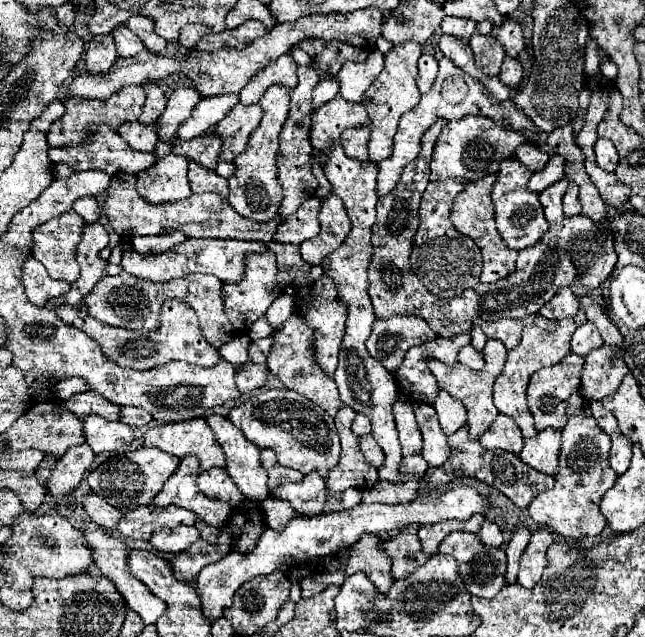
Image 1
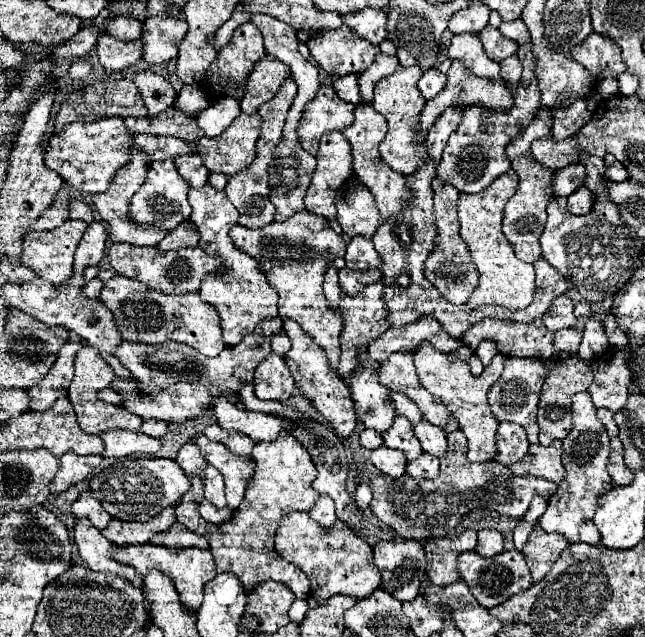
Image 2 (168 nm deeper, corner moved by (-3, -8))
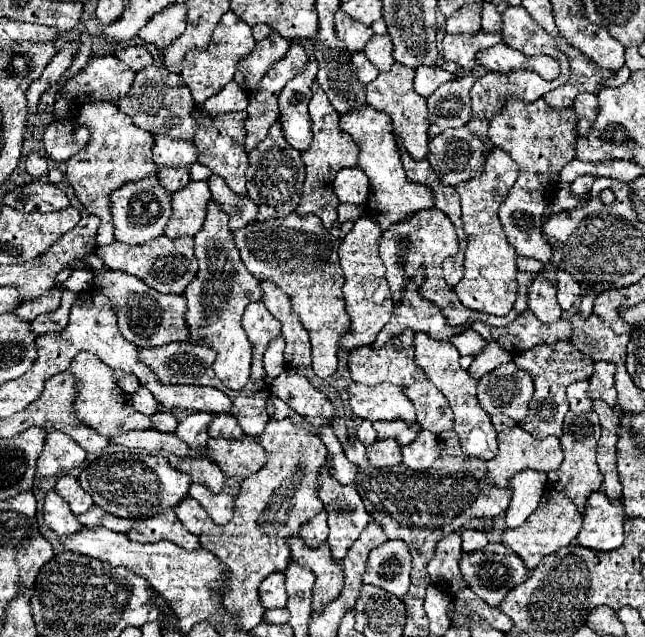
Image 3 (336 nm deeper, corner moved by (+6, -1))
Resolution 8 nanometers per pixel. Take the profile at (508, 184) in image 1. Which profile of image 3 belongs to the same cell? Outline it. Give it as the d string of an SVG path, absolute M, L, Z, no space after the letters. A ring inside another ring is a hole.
M511 97L505 107L497 115L493 115L489 131L489 139L495 143L495 147L505 151L519 165L519 177L509 189L507 199L499 207L499 219L507 233L507 239L519 255L547 263L551 257L551 247L541 237L541 217L545 207L551 203L551 197L555 197L559 171L575 157L575 113L571 109L557 111L543 99L521 103ZM535 131L543 131L543 137Z

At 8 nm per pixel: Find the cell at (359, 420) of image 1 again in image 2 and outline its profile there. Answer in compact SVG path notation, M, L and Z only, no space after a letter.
M364 430L364 432L360 434L360 446L362 446L362 448L374 450L374 448L378 448L380 444L382 444L382 436L380 436L378 432L374 432L374 430Z

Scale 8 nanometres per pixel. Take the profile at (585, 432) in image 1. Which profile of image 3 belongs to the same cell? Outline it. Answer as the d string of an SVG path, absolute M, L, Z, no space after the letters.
M587 380L575 382L567 387L569 413L565 415L563 435L561 435L561 449L565 453L565 459L559 465L559 469L547 473L549 487L559 491L559 493L565 493L577 505L579 513L583 513L589 493L601 489L601 471L599 471L597 461L595 461L595 447L597 447L599 435L601 435L601 425L599 425L597 413L593 411L591 399L587 397L588 387L589 382Z

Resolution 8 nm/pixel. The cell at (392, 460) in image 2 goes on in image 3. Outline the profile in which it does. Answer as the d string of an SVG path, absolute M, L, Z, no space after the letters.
M383 439L373 441L367 447L367 459L373 467L391 467L401 463L401 447L395 439Z

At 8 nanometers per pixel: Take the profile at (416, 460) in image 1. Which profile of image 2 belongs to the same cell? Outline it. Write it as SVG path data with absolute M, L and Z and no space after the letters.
M422 452L416 460L408 462L406 474L412 478L436 478L438 476L438 458Z

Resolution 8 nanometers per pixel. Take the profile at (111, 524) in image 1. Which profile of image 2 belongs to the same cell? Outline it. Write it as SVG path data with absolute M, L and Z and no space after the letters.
M84 490L74 502L72 502L72 514L76 518L88 518L98 530L106 528L108 522L112 520L112 516L108 516L108 512L104 512L102 504L94 498L94 494L90 490Z

